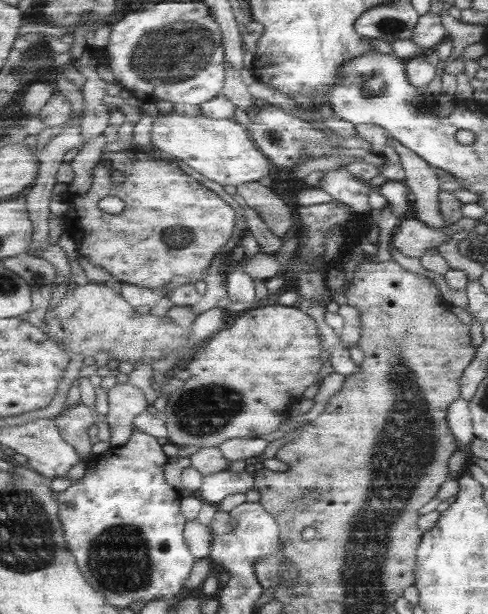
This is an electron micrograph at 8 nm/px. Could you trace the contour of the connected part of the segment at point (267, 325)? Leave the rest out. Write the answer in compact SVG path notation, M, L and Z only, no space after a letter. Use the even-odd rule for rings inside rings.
M263 305L244 310L242 316L201 345L184 365L193 379L187 379L185 385L179 386L168 397L164 411L168 441L177 447L194 445L201 449L219 447L227 439L276 436L284 421L289 419L291 405L302 398L307 387L317 383L324 352L316 320L297 306Z

